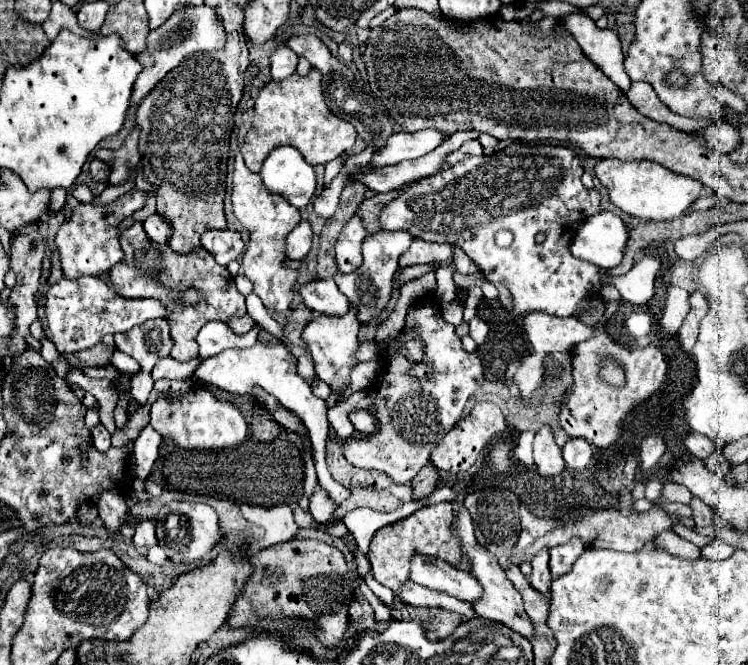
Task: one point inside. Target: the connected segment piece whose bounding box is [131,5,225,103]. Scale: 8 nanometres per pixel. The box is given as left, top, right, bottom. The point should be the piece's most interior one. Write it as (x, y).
(196, 29)

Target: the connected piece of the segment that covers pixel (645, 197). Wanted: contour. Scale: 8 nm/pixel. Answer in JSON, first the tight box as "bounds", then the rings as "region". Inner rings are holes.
{"bounds":[595,159,703,221],"region":[[[599,159],[595,165],[595,177],[609,191],[611,201],[627,215],[649,219],[649,221],[671,221],[679,219],[699,199],[703,183],[685,175],[677,175],[655,161],[621,161],[621,159]]]}

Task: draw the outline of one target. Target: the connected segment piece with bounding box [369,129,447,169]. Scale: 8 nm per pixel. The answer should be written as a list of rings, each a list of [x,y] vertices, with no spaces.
[[[423,129],[417,133],[393,133],[387,139],[387,145],[381,147],[377,153],[373,153],[373,159],[369,163],[369,169],[379,169],[387,165],[395,165],[407,159],[417,159],[429,151],[433,151],[447,135],[435,129]]]

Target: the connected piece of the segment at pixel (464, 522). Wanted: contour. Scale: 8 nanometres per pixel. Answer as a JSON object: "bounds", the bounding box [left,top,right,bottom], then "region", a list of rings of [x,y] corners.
{"bounds":[457,505,533,637],"region":[[[459,505],[459,511],[457,511],[457,535],[461,539],[461,549],[465,551],[465,555],[469,557],[469,563],[471,563],[471,575],[479,581],[479,585],[483,587],[483,595],[481,599],[477,599],[473,603],[475,607],[475,613],[483,619],[491,619],[491,621],[499,621],[499,623],[505,623],[507,627],[519,631],[523,637],[531,637],[533,635],[533,625],[531,625],[531,619],[527,617],[525,609],[523,609],[523,601],[521,601],[521,595],[519,591],[513,587],[513,583],[507,579],[507,575],[503,573],[503,567],[499,565],[499,561],[495,559],[495,555],[491,555],[487,549],[483,549],[475,535],[473,535],[473,521],[471,521],[471,515],[467,513],[467,507],[465,505]]]}

